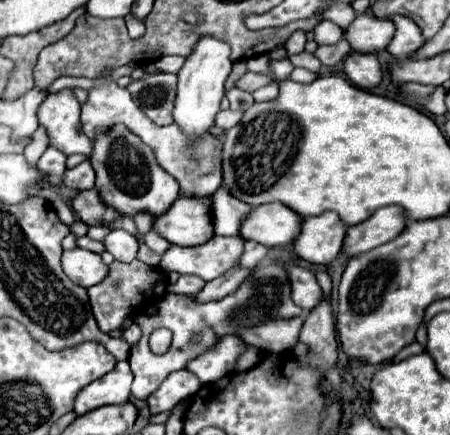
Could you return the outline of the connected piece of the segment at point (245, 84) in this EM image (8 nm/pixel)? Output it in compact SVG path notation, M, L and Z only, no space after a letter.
M246 72L238 82L236 82L236 88L240 90L246 90L246 92L254 92L256 88L262 88L266 84L272 82L272 76L270 74L254 74L254 72Z

